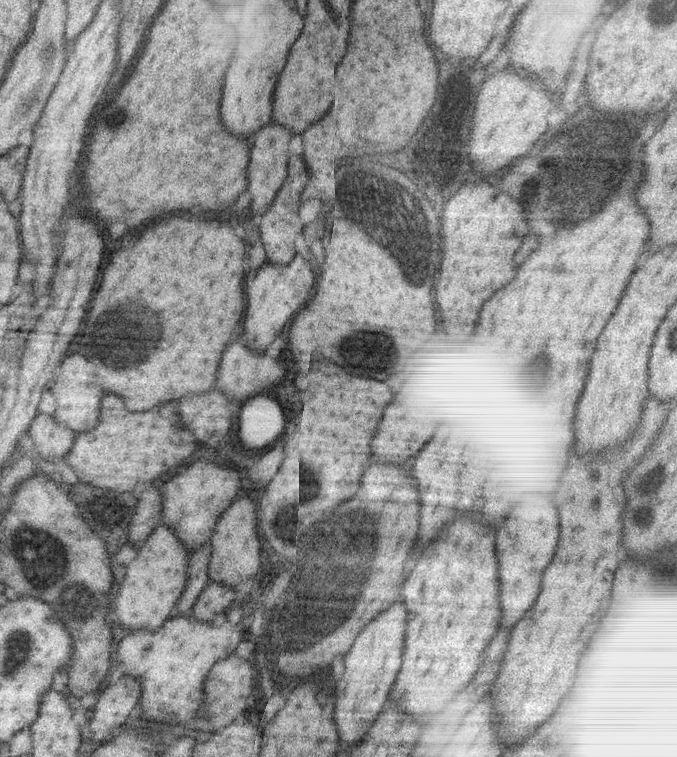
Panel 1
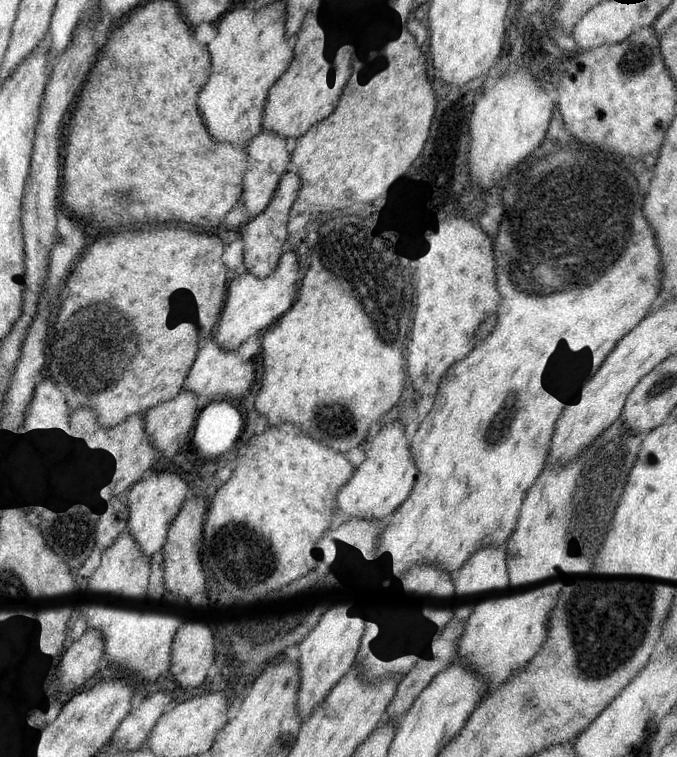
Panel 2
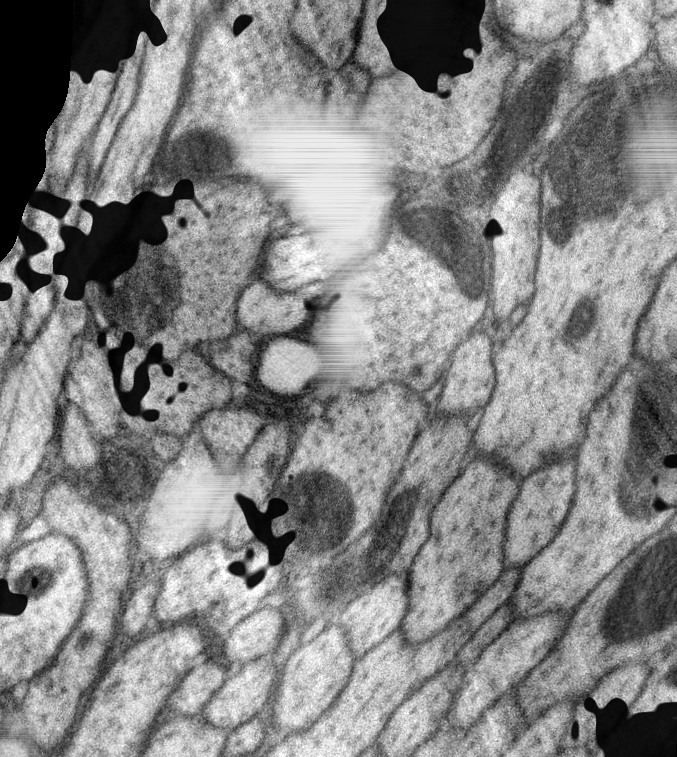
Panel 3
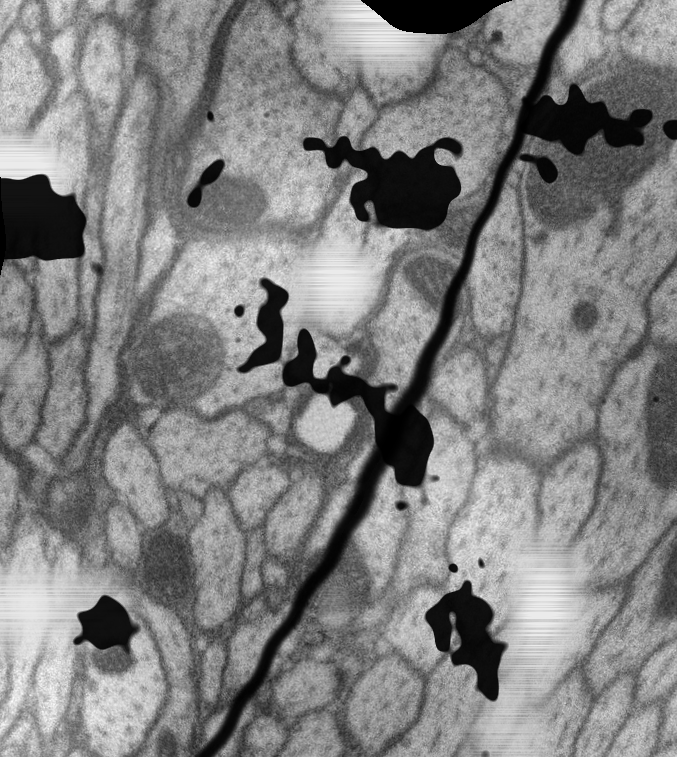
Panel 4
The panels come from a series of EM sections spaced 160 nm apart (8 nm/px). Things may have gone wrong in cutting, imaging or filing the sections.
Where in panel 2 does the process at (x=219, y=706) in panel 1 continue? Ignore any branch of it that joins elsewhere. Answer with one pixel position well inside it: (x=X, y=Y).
(x=193, y=652)

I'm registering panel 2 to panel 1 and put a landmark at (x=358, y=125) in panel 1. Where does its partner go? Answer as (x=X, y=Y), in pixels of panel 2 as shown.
(x=346, y=178)

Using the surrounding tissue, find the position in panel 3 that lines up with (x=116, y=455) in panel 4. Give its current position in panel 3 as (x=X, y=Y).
(x=73, y=375)

